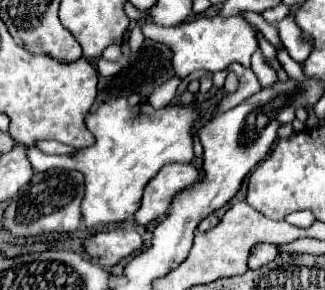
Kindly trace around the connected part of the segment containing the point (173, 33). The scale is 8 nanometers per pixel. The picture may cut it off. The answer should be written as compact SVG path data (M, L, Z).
M241 16L195 18L191 22L181 22L173 28L171 26L165 28L159 24L147 24L147 26L143 26L143 34L145 34L145 38L151 38L155 42L169 46L169 50L173 54L171 64L173 64L177 78L187 78L191 72L197 72L197 70L207 70L207 72L227 70L229 64L233 64L233 62L239 62L245 68L249 68L251 54L259 48L253 24L249 24Z

